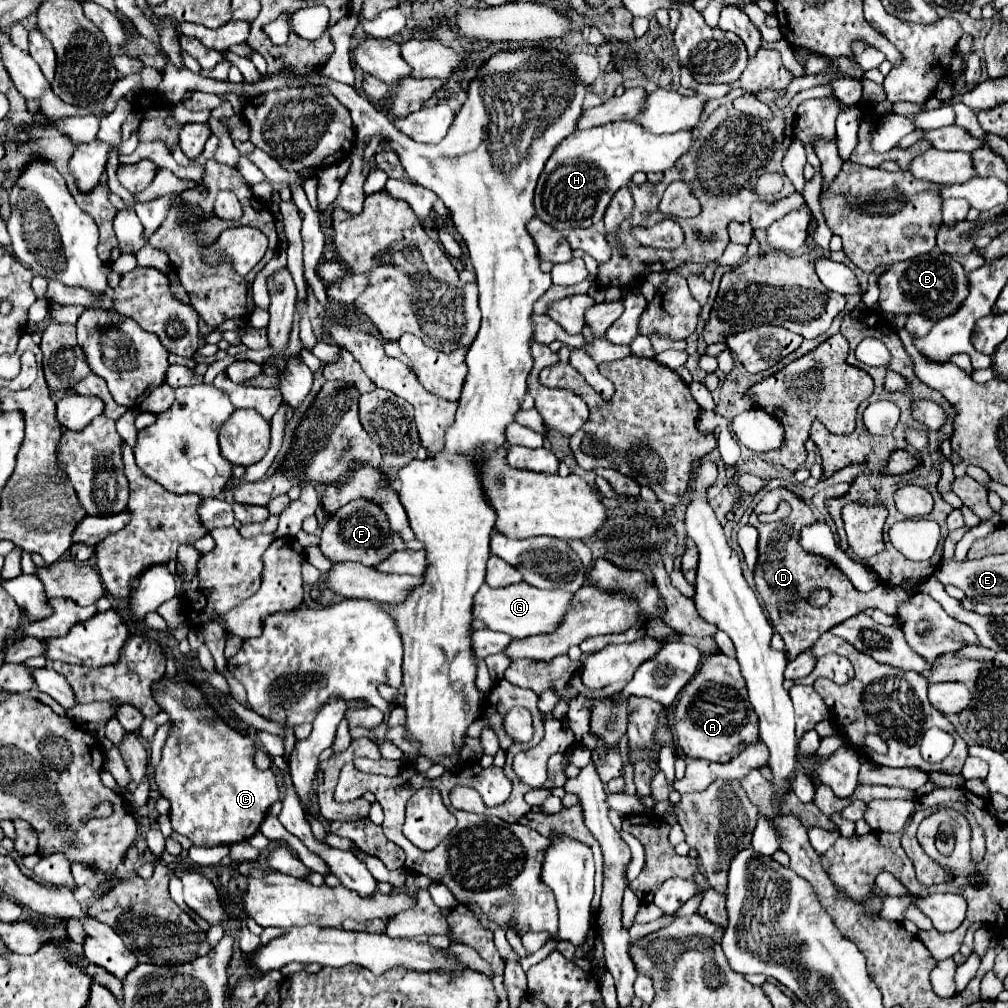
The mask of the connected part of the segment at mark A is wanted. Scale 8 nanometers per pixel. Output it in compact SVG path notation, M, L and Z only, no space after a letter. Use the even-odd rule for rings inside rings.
M724 653L706 655L698 673L680 691L672 711L674 729L680 749L688 757L726 763L736 757L748 743L758 739L758 717L748 701L746 681L734 657Z

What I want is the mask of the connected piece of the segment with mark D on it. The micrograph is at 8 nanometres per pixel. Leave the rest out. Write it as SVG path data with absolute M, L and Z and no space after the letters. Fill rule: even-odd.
M778 487L776 491L784 493L782 497L788 499L788 503L792 507L792 515L788 515L782 521L774 521L774 523L760 523L756 519L756 515L752 515L750 523L760 533L760 539L758 539L760 557L758 557L758 565L756 565L756 573L754 573L756 589L766 605L768 617L774 625L774 631L778 631L786 643L784 651L786 651L788 659L794 659L802 651L810 649L816 643L816 639L822 633L826 633L828 629L832 629L834 625L838 625L838 623L846 621L848 617L854 617L866 609L880 609L888 615L896 615L900 601L908 601L910 593L904 591L902 587L888 587L888 585L878 585L872 591L862 593L852 585L852 581L832 561L802 551L802 547L798 545L798 535L804 525L810 525L816 521L814 513L790 489ZM818 587L830 589L830 593L832 593L830 603L824 607L812 607L806 603L810 591L818 589Z

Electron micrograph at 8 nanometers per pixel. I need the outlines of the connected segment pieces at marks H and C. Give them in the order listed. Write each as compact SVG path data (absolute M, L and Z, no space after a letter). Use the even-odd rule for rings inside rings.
M634 121L608 123L588 131L574 131L556 147L544 165L544 173L540 175L534 193L536 217L562 233L568 233L576 227L592 227L602 221L612 195L622 185L628 185L636 171L648 173L672 167L676 159L690 149L690 143L690 129L670 135L654 135L644 131Z
M184 671L174 681L158 681L152 689L158 705L168 711L170 721L174 723L162 749L160 765L154 771L154 781L160 795L170 801L170 821L174 831L188 837L198 847L232 845L250 839L258 831L270 805L280 799L274 771L260 771L254 767L252 757L256 743L250 737L244 737L236 729L228 727L202 697L200 689L194 687L188 677L184 677Z

